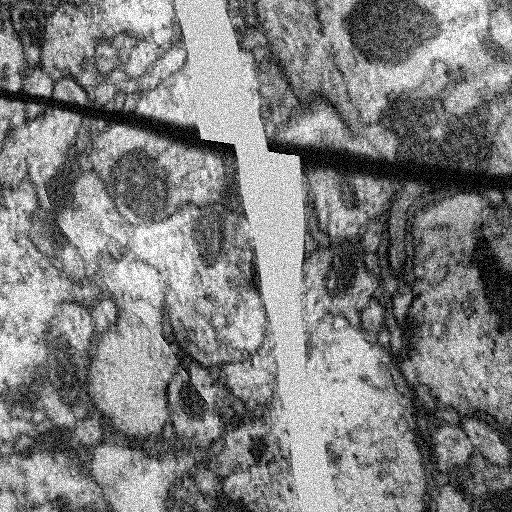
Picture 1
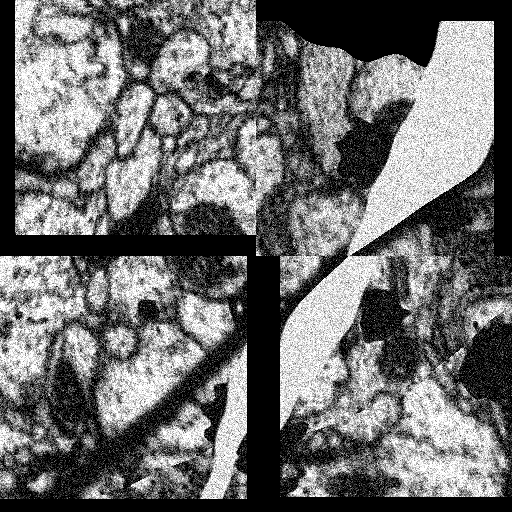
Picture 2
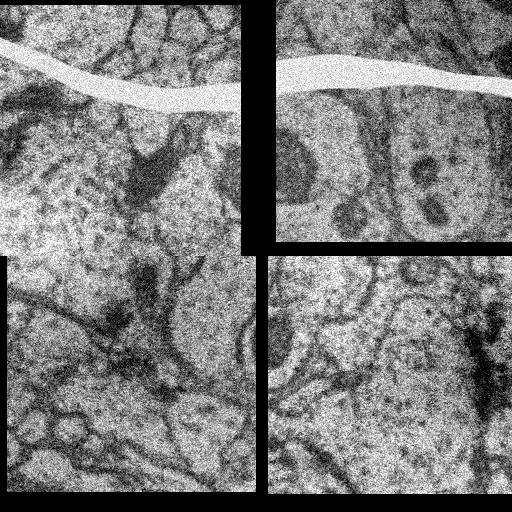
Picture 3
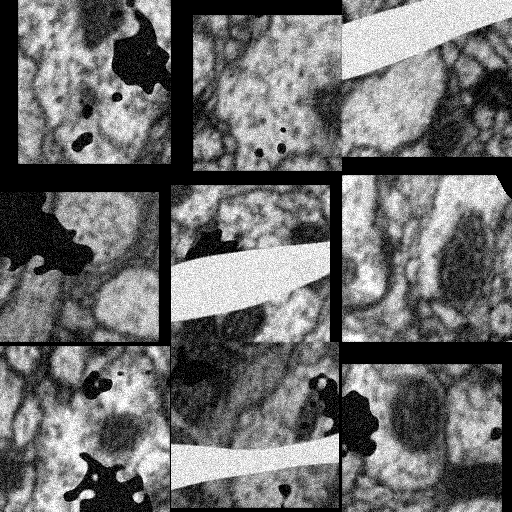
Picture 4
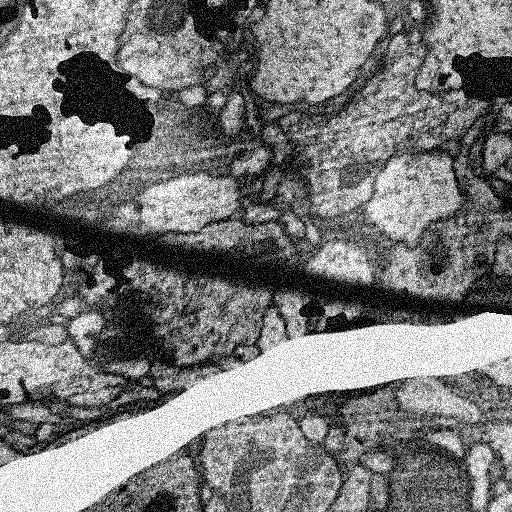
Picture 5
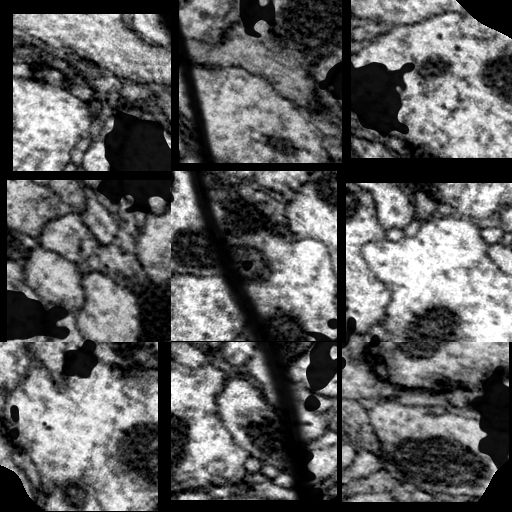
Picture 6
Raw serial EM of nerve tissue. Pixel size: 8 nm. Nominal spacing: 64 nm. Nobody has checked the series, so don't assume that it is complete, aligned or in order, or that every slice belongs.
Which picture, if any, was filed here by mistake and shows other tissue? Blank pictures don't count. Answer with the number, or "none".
5

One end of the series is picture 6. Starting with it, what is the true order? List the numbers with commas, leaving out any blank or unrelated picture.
6, 4, 2, 1, 3

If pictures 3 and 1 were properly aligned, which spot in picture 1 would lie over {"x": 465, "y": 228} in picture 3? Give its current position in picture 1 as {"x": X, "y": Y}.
{"x": 380, "y": 209}

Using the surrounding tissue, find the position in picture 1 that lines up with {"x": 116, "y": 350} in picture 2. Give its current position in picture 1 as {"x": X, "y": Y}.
{"x": 105, "y": 324}

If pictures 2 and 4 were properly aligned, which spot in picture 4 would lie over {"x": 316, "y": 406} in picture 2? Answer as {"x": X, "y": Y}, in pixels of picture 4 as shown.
{"x": 267, "y": 194}

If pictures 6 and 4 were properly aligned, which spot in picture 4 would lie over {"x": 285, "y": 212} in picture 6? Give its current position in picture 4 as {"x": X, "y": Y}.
{"x": 187, "y": 234}

